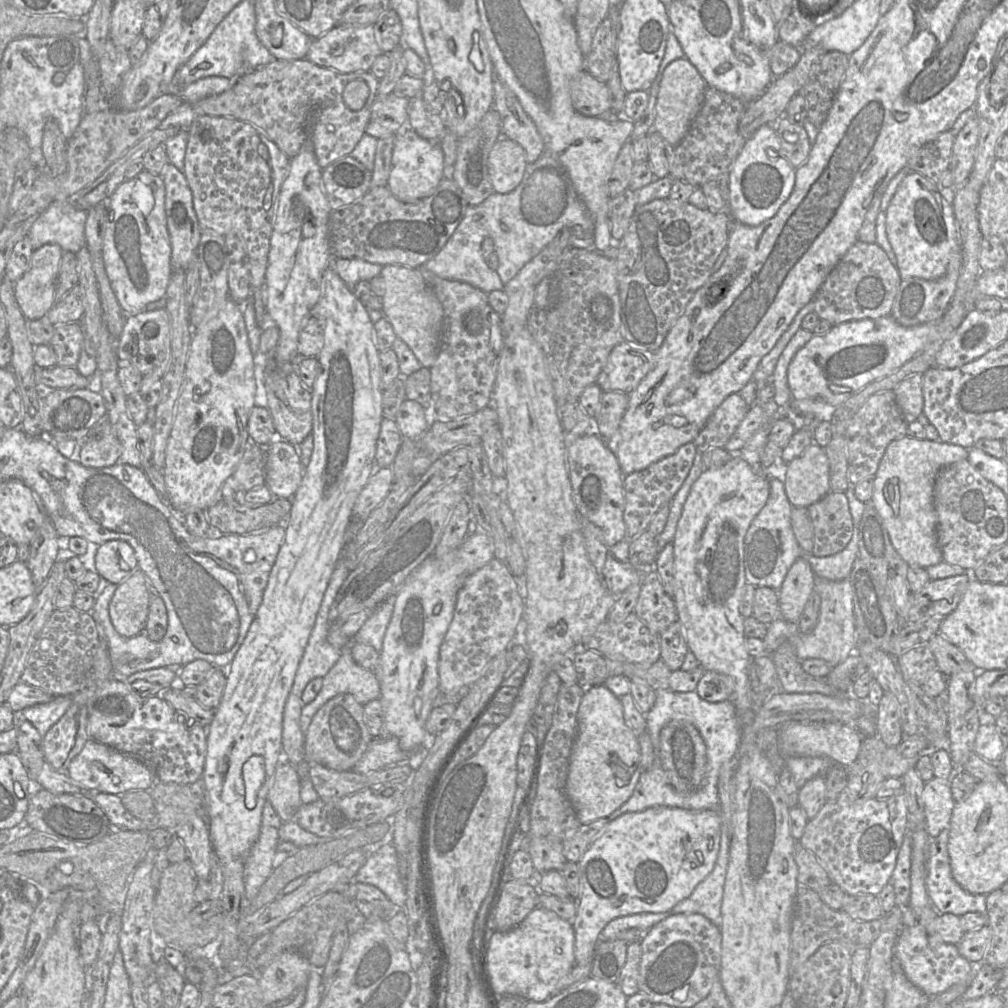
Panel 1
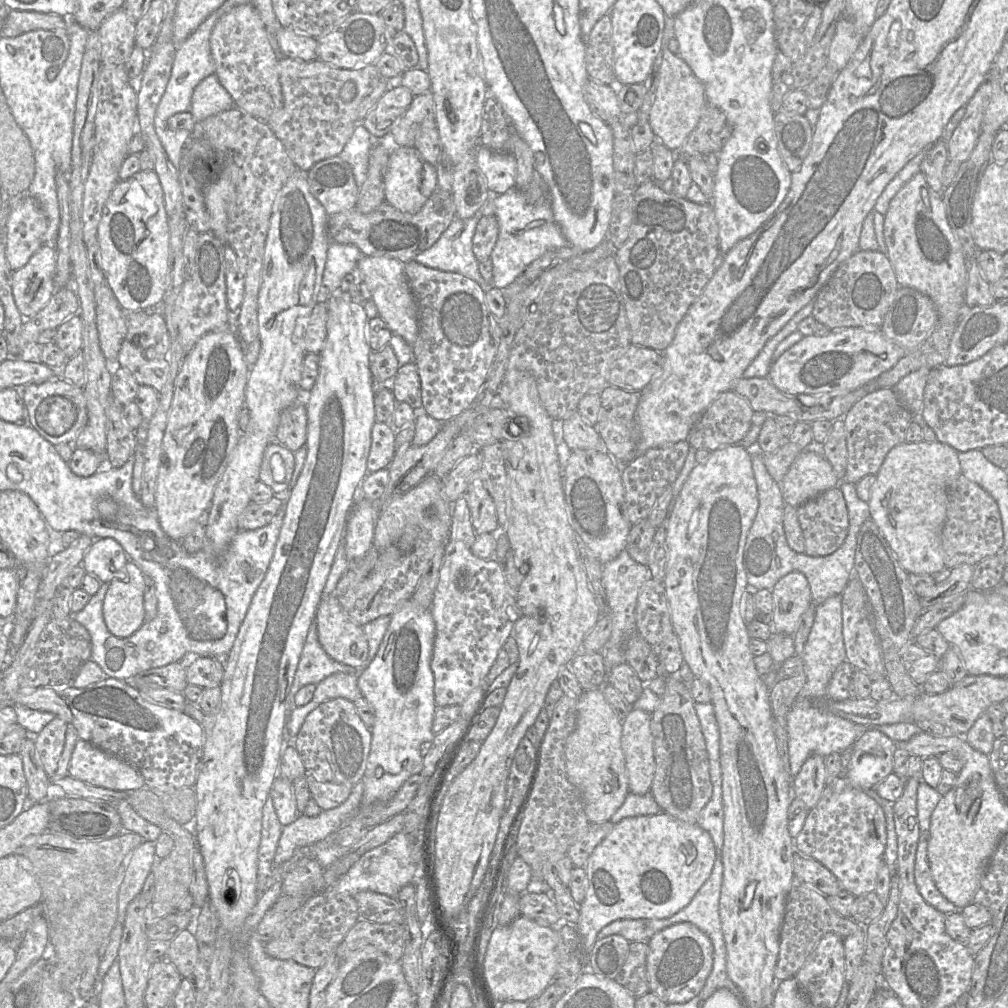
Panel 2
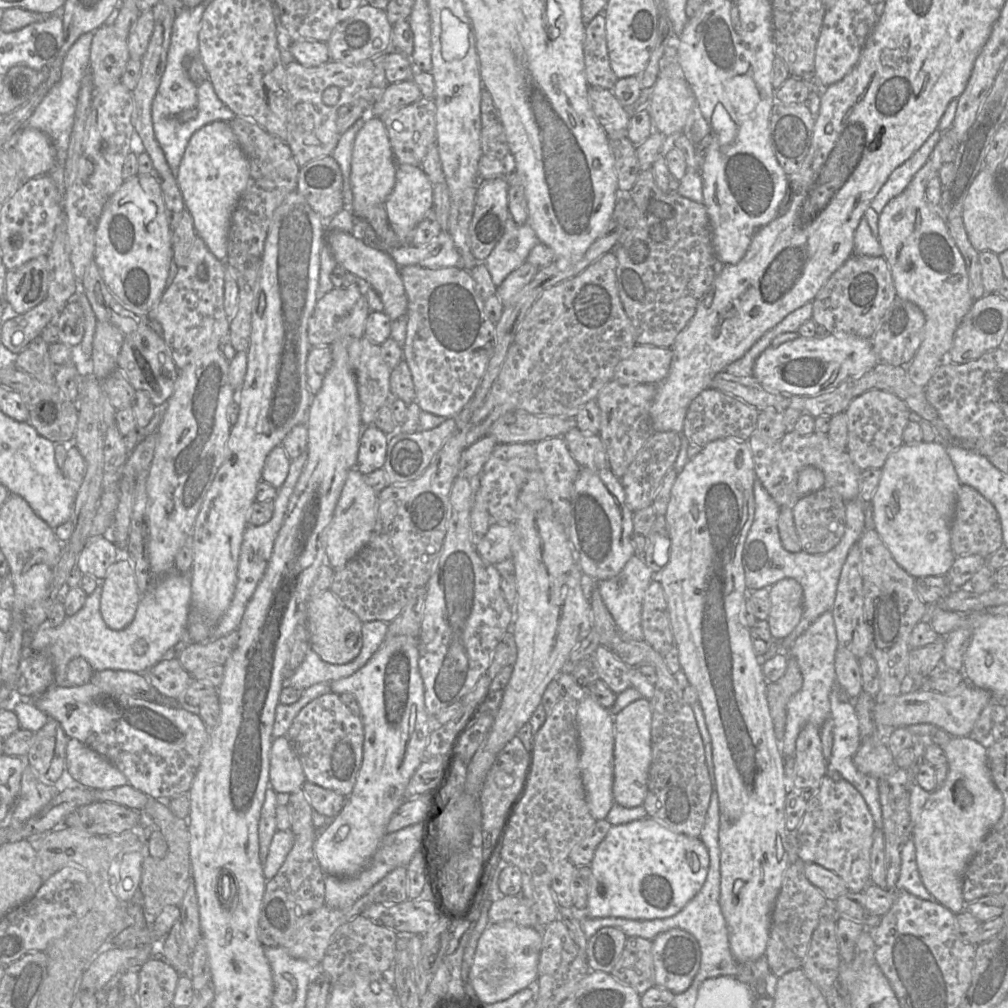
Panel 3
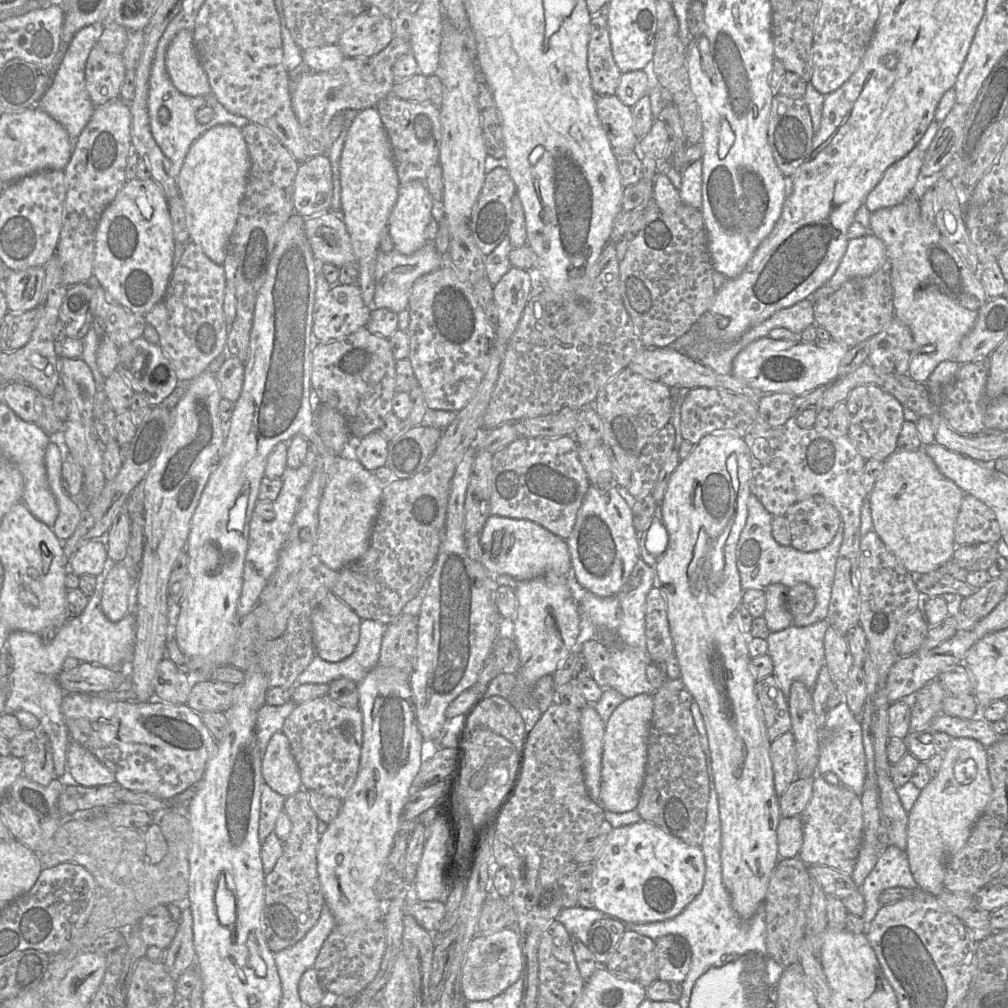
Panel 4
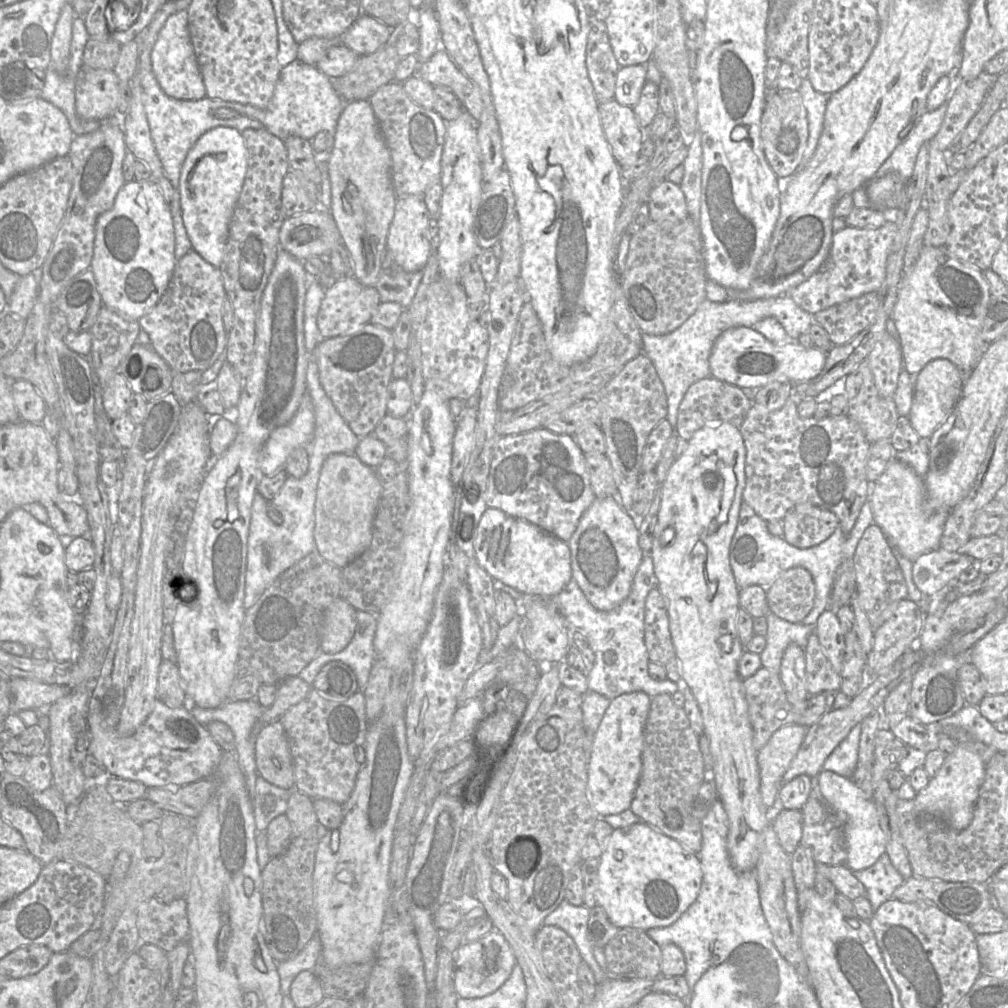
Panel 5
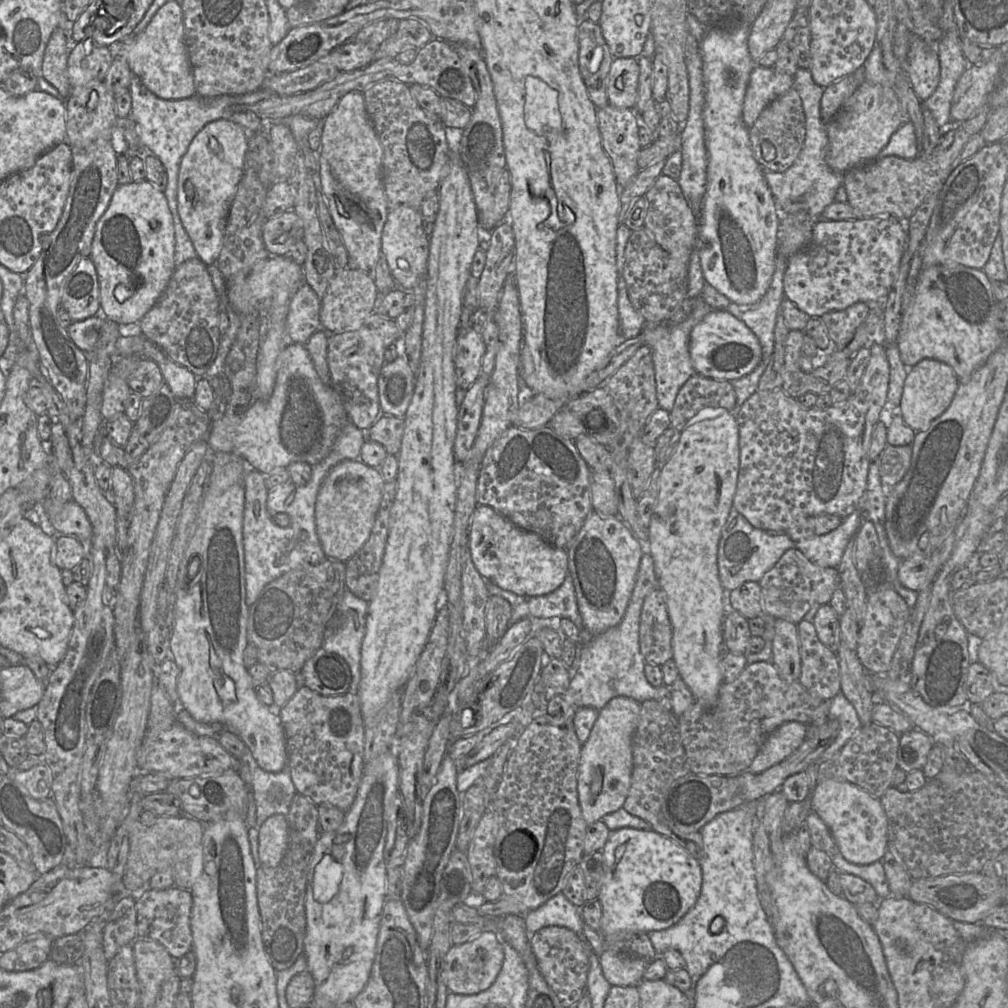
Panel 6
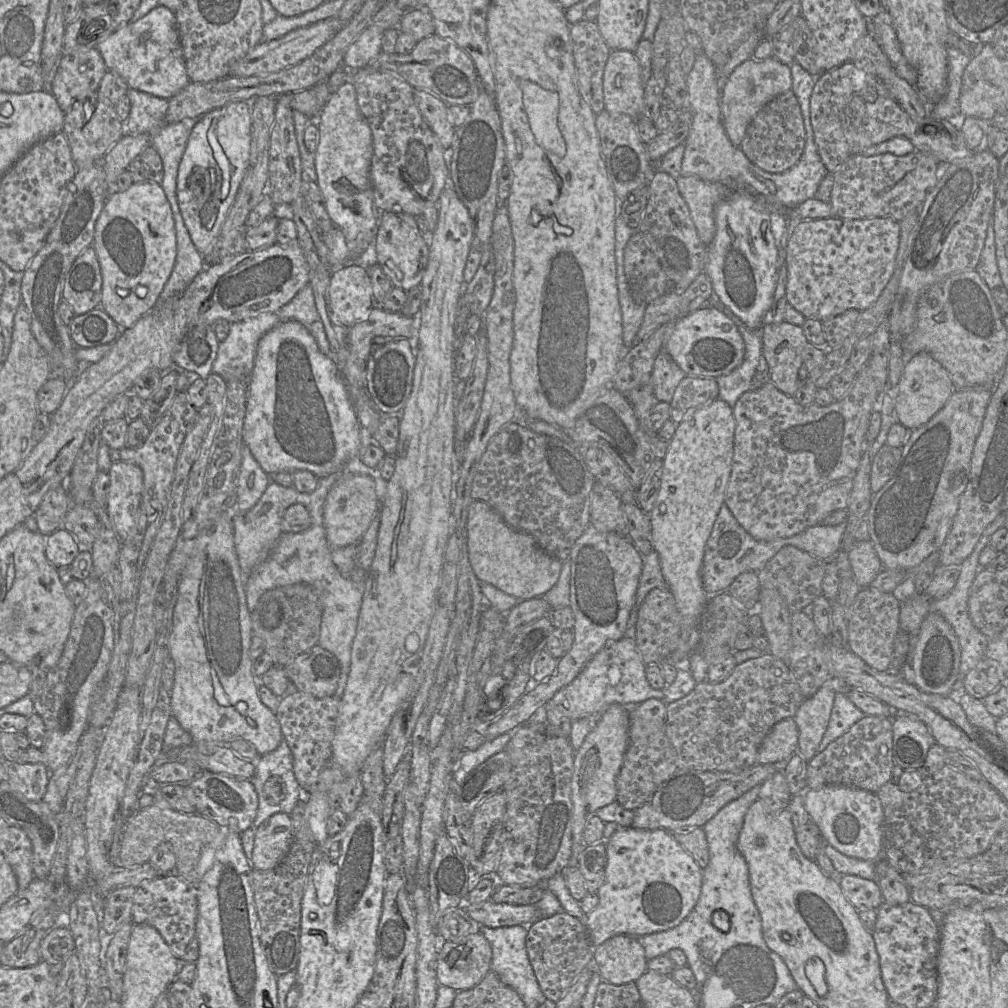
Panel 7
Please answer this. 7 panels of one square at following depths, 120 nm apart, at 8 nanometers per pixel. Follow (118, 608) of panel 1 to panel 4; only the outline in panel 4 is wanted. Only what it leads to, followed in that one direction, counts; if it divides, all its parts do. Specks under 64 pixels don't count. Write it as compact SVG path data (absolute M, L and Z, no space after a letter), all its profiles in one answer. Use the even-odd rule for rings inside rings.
M115 563L108 572L101 594L101 609L111 622L118 622L128 611L130 589L136 580L123 563Z

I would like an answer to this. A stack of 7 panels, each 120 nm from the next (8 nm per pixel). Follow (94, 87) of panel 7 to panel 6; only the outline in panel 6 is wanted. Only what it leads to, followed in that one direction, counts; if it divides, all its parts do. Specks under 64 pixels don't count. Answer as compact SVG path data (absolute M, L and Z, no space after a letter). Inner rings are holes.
M92 38L76 44L68 57L70 86L75 88L91 81L103 81L114 58L110 47L96 44Z

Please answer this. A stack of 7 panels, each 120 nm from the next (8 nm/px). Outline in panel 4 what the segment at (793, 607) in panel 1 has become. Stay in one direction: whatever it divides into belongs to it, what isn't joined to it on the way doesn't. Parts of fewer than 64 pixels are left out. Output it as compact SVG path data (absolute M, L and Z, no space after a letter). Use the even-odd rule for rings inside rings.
M771 584L764 590L766 609L764 618L771 632L781 631L793 624L792 615L786 603L787 587L782 584Z

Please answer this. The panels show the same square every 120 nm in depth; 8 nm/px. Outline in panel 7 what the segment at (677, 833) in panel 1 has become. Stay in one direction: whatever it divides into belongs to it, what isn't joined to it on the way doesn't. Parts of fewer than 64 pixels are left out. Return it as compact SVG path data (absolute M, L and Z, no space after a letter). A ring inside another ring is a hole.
M620 827L612 837L606 841L607 866L603 884L597 891L599 903L596 908L585 915L584 925L589 935L590 942L594 947L600 946L606 940L616 935L629 935L632 937L642 937L648 934L669 930L679 925L693 910L697 904L702 889L702 870L693 857L678 843L670 832L665 829L637 829L633 827Z

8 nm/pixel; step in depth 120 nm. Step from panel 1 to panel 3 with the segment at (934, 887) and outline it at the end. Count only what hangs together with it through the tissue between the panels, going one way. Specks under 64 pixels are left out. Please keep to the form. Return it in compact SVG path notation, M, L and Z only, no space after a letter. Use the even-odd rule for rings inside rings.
M910 838L900 849L901 867L896 891L907 891L910 894L927 901L936 901L922 883L917 862L916 851L912 838Z

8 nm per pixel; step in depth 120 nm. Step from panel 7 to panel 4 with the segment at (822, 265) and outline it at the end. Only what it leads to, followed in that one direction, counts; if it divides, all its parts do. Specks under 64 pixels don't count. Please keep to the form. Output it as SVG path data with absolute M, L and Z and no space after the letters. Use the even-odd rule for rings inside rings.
M871 232L850 239L836 272L827 283L810 296L811 301L827 297L848 280L868 277L881 268L888 268L887 249L882 240Z

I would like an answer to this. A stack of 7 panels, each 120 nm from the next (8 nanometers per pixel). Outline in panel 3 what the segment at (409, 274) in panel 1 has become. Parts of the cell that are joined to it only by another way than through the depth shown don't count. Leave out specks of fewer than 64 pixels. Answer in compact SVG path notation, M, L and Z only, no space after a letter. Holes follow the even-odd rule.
M339 230L327 231L325 243L329 247L338 266L358 277L364 285L372 287L379 295L384 312L391 320L403 317L407 313L407 295L402 282L400 268L384 251L364 243L353 234Z

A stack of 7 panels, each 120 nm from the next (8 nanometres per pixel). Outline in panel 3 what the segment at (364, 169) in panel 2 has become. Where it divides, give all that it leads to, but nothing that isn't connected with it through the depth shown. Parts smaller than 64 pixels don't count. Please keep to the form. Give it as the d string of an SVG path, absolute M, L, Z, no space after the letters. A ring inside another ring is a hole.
M364 113L350 128L341 134L338 143L331 153L340 167L343 184L342 197L344 208L350 208L353 201L353 194L350 185L350 171L354 140L357 132L363 127L368 113Z

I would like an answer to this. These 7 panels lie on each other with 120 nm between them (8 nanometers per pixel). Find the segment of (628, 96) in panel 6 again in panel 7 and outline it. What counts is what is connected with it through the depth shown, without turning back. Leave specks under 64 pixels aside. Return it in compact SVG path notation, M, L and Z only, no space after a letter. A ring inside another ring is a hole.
M612 50L603 73L604 109L610 113L640 117L644 101L640 65L633 52Z

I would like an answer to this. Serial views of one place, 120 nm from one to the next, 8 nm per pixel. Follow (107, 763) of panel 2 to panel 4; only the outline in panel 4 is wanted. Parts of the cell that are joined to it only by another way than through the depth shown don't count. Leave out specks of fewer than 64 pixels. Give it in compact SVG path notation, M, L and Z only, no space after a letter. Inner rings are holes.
M75 741L67 747L67 771L75 783L82 786L112 785L116 783L112 772L90 751Z

